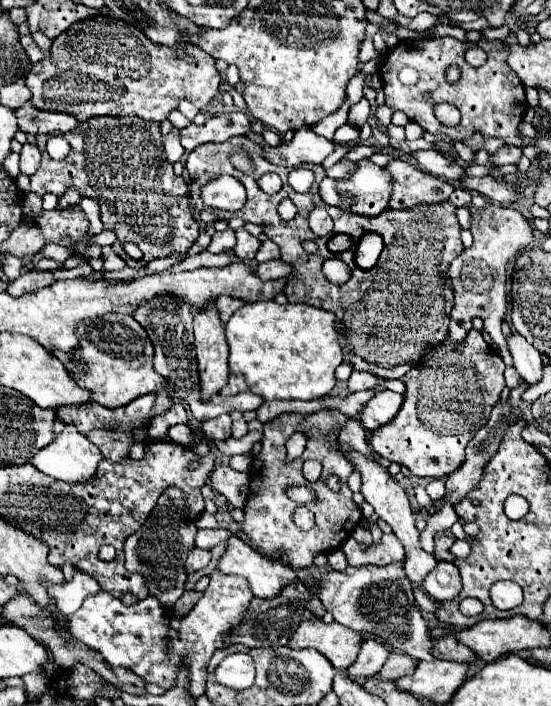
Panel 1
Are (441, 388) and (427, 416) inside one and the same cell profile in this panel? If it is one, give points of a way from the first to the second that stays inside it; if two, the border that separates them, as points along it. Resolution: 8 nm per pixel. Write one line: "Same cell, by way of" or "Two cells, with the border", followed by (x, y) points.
Same cell, by way of (425, 400)

